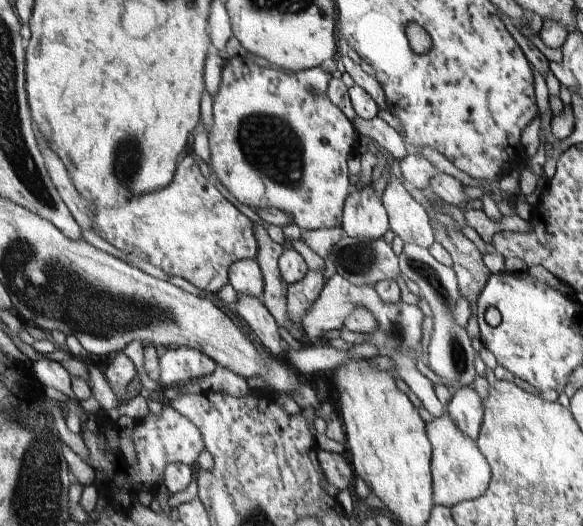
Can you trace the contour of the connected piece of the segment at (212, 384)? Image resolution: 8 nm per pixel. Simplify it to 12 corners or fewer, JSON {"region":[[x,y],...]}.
{"region":[[220,365],[198,380],[202,392],[249,394],[244,376]]}

